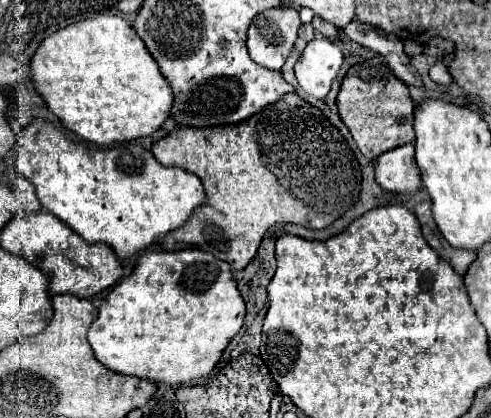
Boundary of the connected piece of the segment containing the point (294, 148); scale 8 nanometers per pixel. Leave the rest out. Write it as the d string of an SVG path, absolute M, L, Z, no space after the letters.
M288 93L278 103L266 107L266 111L260 111L238 125L212 129L176 129L164 139L156 141L152 153L166 167L182 167L184 171L198 175L208 195L208 205L200 207L184 227L168 233L162 239L162 247L166 251L180 251L190 247L202 249L226 261L236 271L244 269L254 259L264 233L272 225L298 223L320 231L332 225L354 205L354 201L358 201L362 187L362 169L358 169L358 161L354 161L354 153L350 153L350 145L344 145L342 133L338 131L336 145L336 127L296 93Z

